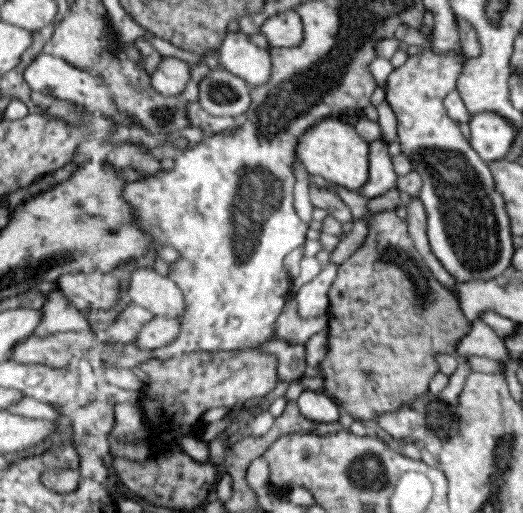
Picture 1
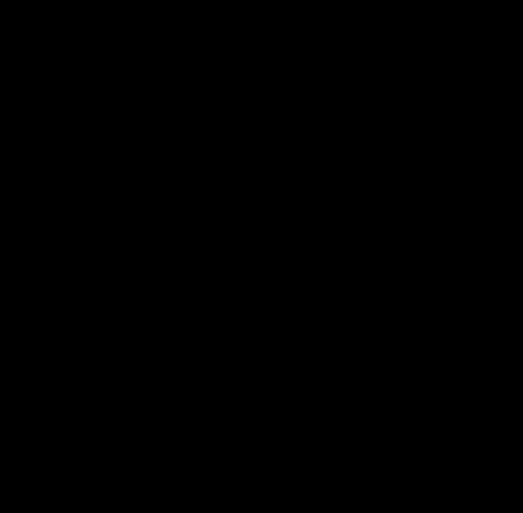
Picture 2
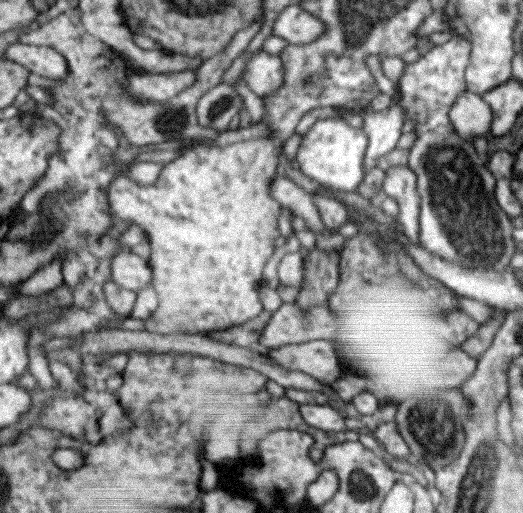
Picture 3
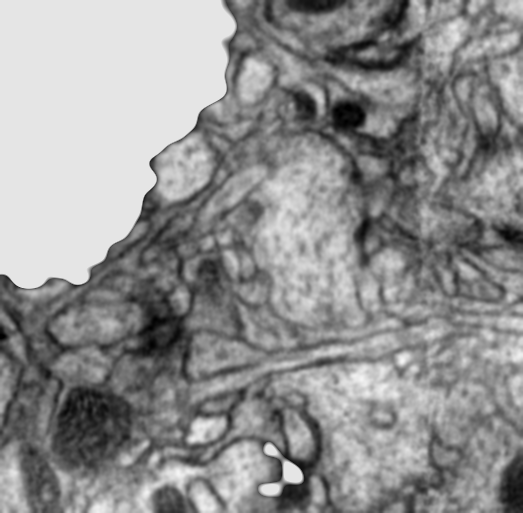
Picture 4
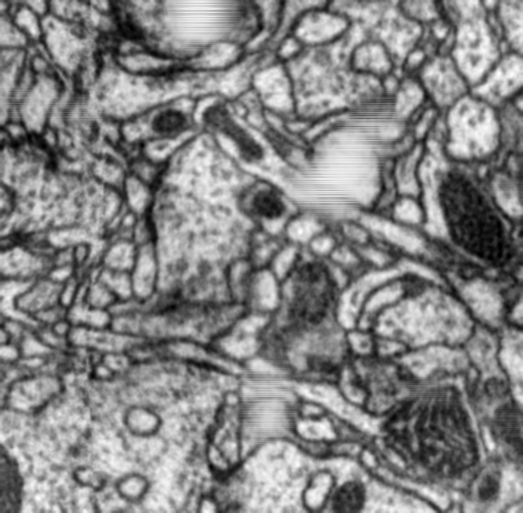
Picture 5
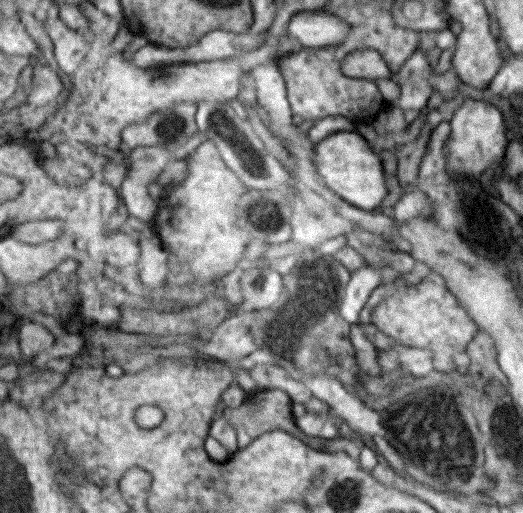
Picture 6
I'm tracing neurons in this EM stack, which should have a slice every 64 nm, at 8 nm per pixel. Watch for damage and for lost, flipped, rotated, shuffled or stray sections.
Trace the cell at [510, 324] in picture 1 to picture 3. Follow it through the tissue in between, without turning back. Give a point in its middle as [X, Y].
[480, 313]

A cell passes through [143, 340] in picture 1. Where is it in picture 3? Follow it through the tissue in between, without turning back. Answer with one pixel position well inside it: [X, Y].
[147, 300]

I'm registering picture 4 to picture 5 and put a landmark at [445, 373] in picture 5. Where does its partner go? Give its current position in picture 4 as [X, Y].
[80, 375]

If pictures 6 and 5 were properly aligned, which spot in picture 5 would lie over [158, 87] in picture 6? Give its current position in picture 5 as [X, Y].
[155, 90]

